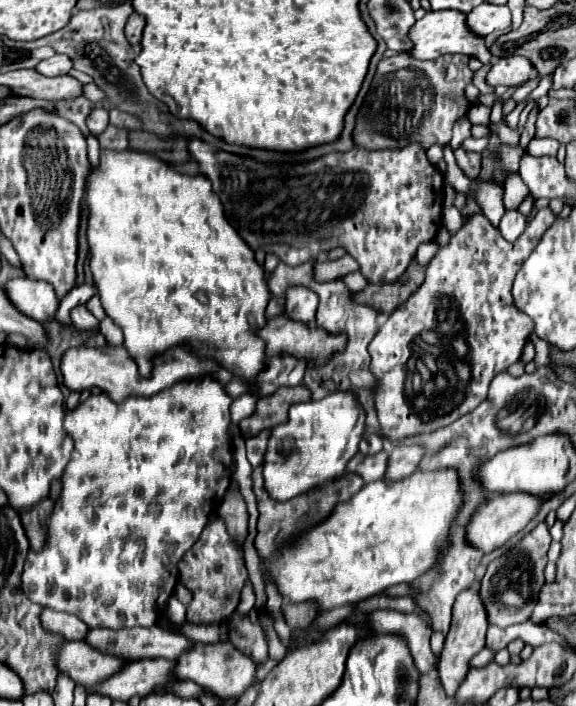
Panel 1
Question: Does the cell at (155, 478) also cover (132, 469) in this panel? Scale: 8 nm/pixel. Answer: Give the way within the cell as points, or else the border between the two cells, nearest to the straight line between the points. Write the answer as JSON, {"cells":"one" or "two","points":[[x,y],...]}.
{"cells":"one","points":[[139,476]]}

